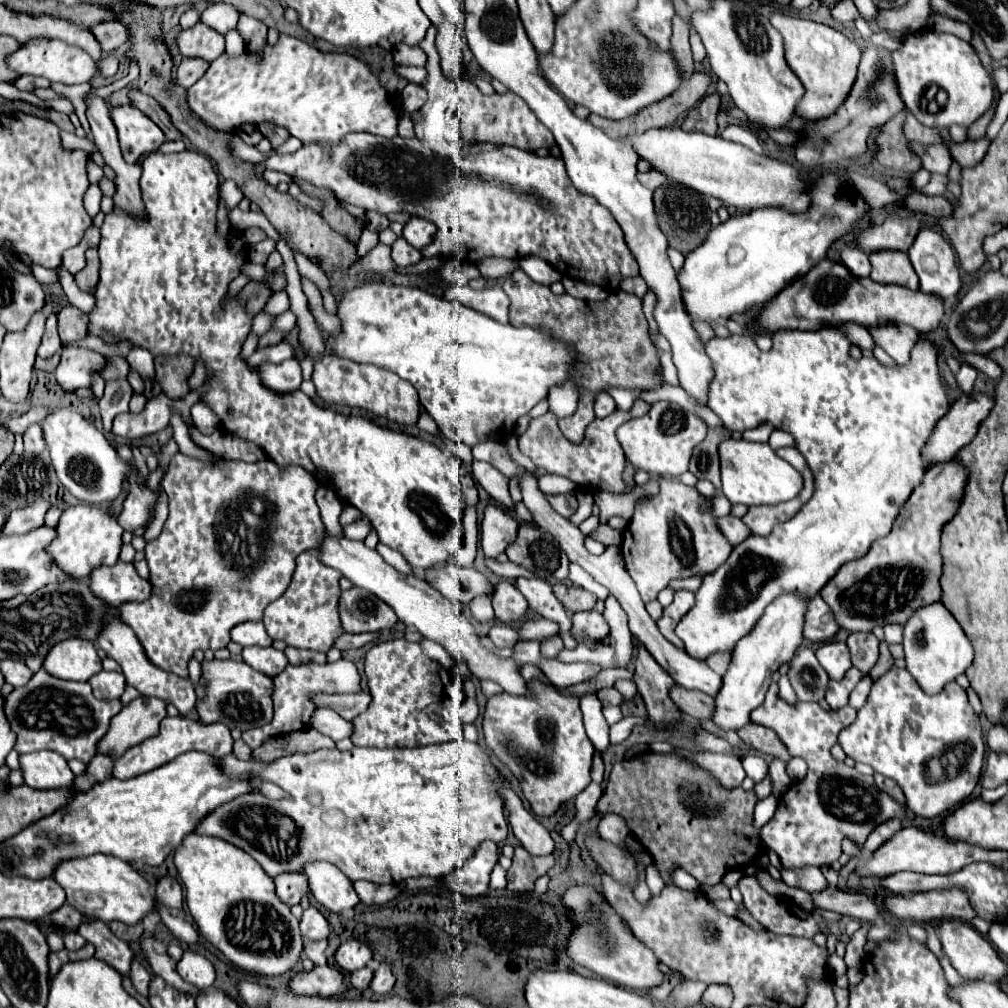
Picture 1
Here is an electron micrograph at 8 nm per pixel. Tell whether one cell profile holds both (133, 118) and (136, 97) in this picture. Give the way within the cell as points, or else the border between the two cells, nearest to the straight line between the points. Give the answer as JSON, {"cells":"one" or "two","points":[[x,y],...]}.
{"cells":"two","points":[[130,104],[140,109],[153,123],[156,123],[157,127],[165,134],[166,140]]}

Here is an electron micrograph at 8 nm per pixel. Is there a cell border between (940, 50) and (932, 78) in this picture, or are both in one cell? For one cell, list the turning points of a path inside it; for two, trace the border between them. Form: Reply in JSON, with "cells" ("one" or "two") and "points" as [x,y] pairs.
{"cells":"one","points":[[941,64]]}

